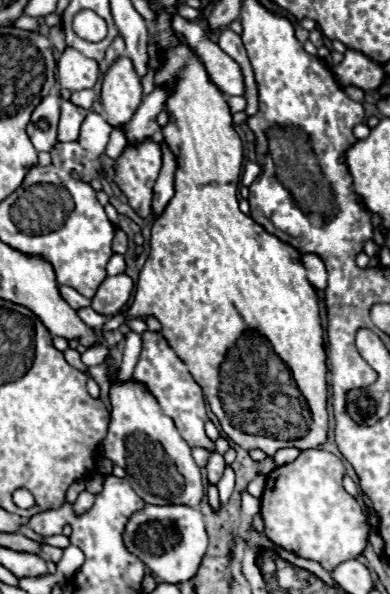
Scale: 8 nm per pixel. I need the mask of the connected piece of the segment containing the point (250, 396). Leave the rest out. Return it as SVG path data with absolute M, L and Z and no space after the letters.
M188 45L184 47L172 47L172 55L168 55L168 63L156 71L156 83L172 83L174 77L176 87L170 99L166 101L166 111L170 113L170 123L162 127L164 141L172 147L176 155L176 193L162 211L162 215L156 217L152 225L152 239L150 239L150 257L144 269L140 271L140 279L136 285L134 303L130 305L128 313L132 317L146 317L154 315L162 323L162 335L168 339L170 347L176 351L176 355L188 365L194 381L202 387L206 401L210 403L212 413L218 417L222 431L230 441L240 445L242 449L262 449L268 457L272 457L282 447L296 447L300 451L304 449L316 449L328 441L328 367L326 367L326 349L324 349L324 329L320 321L320 307L316 289L306 279L306 269L300 261L300 251L294 249L288 243L282 243L276 235L270 235L262 225L258 225L252 217L244 215L238 209L236 199L236 187L240 181L240 169L242 169L242 143L236 131L232 129L232 115L228 109L228 103L212 83L208 83L208 75L204 71L204 65L198 61L198 57L192 53Z

